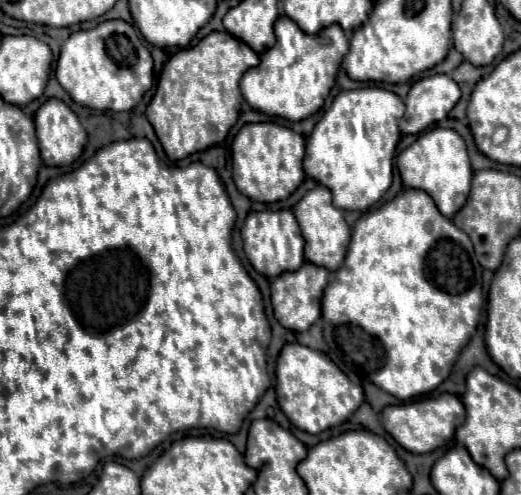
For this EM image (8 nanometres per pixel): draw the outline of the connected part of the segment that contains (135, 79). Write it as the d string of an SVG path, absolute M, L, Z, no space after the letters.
M107 20L91 30L73 32L61 46L57 80L75 104L95 110L127 112L153 86L153 58L135 28L123 20Z

